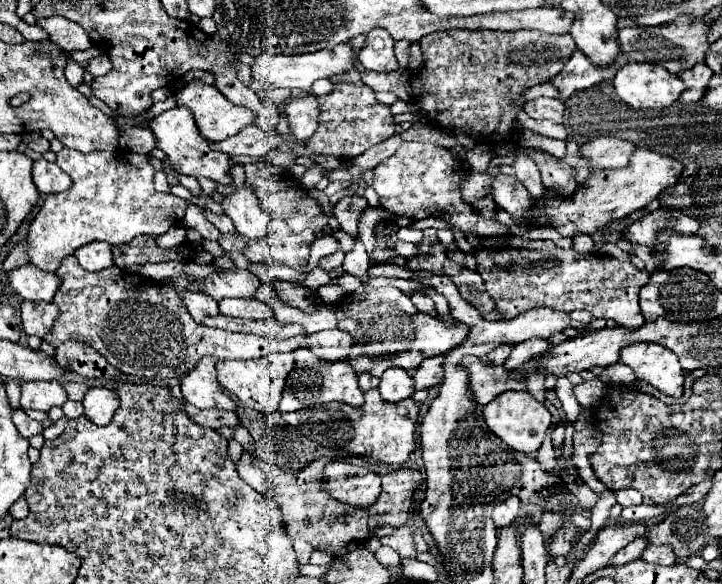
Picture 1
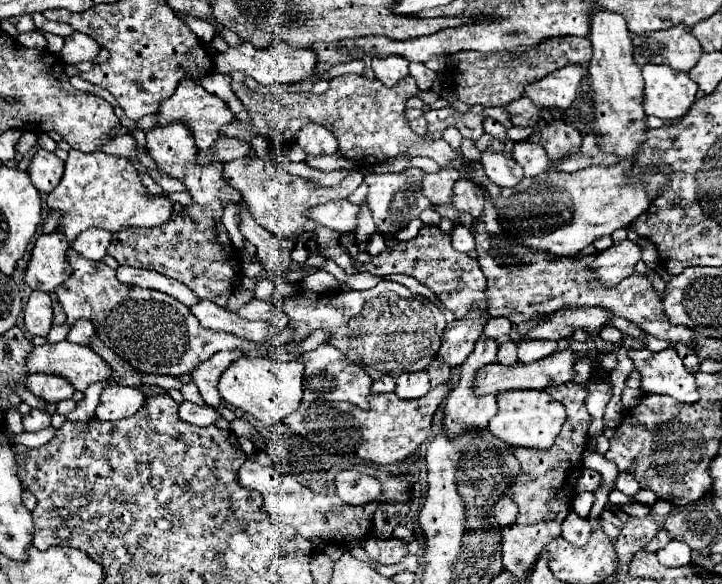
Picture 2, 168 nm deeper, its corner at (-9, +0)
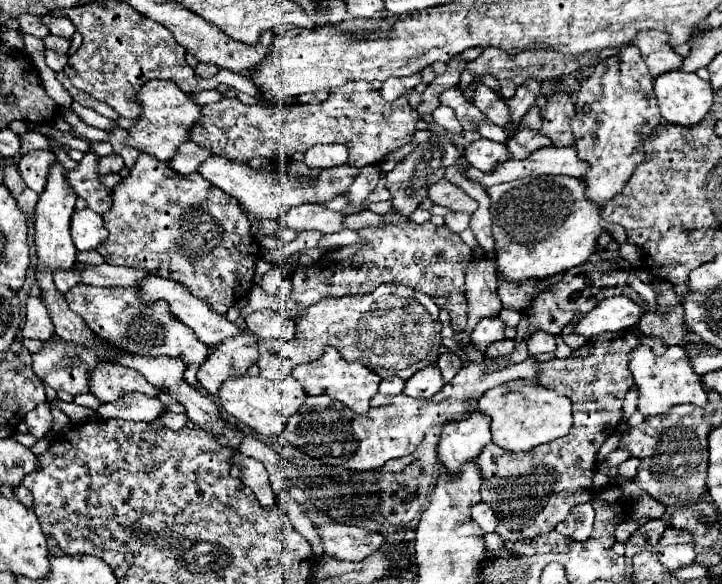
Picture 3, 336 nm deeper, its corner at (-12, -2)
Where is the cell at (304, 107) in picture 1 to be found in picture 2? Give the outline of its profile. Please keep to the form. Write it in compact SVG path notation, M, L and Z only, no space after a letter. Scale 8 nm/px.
M307 124L297 138L297 144L311 156L323 156L323 154L335 154L339 150L337 138L329 134L323 126L317 124Z

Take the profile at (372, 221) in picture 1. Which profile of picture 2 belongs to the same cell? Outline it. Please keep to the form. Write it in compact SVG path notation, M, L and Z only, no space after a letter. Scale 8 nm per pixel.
M405 168L403 172L387 172L387 174L365 174L365 184L369 186L367 202L373 210L377 232L383 236L395 236L409 220L417 218L431 202L421 194L421 178L425 172L421 168Z

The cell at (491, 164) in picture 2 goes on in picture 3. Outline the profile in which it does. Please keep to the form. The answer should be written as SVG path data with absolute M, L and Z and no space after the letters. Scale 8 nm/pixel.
M486 138L472 142L464 150L464 156L474 168L478 168L482 172L492 172L500 162L506 162L506 160L512 158L506 144L492 142L492 140L486 140Z

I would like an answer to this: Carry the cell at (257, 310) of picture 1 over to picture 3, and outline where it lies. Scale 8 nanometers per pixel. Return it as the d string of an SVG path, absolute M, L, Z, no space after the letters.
M258 310L246 316L246 328L262 340L292 340L296 326L294 320L274 312L274 310Z

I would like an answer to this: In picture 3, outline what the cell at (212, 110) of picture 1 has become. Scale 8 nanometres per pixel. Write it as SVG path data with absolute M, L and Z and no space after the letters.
M152 80L144 84L140 90L140 104L142 116L130 130L130 144L146 154L156 156L158 160L172 160L172 156L178 152L178 146L188 142L190 130L202 116L202 106L194 102L192 94L178 88L174 80Z

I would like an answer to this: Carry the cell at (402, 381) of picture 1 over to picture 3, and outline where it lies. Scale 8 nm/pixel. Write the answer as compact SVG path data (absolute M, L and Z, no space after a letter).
M428 366L416 372L404 386L404 394L412 398L430 398L444 386L440 370L436 366Z

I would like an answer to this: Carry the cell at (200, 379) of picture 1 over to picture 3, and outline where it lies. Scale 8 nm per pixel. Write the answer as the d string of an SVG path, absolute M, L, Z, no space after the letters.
M250 332L244 336L236 336L232 340L224 340L212 350L212 356L200 366L198 382L216 396L220 384L238 374L246 374L248 368L258 360L258 338Z

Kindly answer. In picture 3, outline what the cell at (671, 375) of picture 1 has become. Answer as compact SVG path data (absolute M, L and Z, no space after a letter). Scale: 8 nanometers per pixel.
M636 346L630 352L630 370L634 376L634 384L638 386L638 410L644 416L664 414L670 406L676 404L706 404L706 390L702 386L702 378L690 368L686 352L680 346L670 346L662 356L654 354L650 346Z

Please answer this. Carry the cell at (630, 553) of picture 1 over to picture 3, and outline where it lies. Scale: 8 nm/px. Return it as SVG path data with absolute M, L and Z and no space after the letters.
M666 528L666 532L660 538L662 546L666 546L666 544L688 544L688 542L692 542L690 534L686 530L676 530L676 528Z

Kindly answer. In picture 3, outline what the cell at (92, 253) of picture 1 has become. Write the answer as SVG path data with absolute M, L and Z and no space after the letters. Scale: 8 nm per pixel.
M90 208L74 212L70 228L72 228L72 242L80 252L96 250L108 240L108 230L102 222L102 216L92 212Z

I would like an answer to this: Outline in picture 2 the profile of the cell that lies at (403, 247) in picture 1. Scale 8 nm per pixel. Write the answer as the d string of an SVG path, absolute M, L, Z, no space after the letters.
M373 234L371 238L369 238L369 242L367 242L367 254L371 254L371 256L377 256L377 254L381 254L383 250L385 250L385 240L379 236L379 234Z

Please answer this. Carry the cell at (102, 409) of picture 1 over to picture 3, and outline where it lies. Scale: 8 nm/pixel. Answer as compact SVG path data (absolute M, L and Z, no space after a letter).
M126 392L116 402L102 404L98 408L100 418L122 418L132 422L154 422L160 418L160 414L166 410L166 406L154 396L146 396L140 392Z

